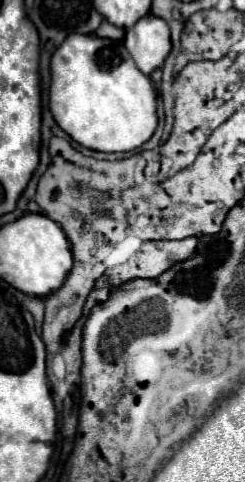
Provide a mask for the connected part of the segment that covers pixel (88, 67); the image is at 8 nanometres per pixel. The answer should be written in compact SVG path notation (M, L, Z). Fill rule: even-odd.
M72 33L66 37L64 45L60 45L50 61L52 69L52 85L50 85L50 111L56 123L80 145L94 151L132 151L144 145L152 133L156 131L156 91L148 75L136 69L132 55L124 47L122 41L98 39L92 35Z

